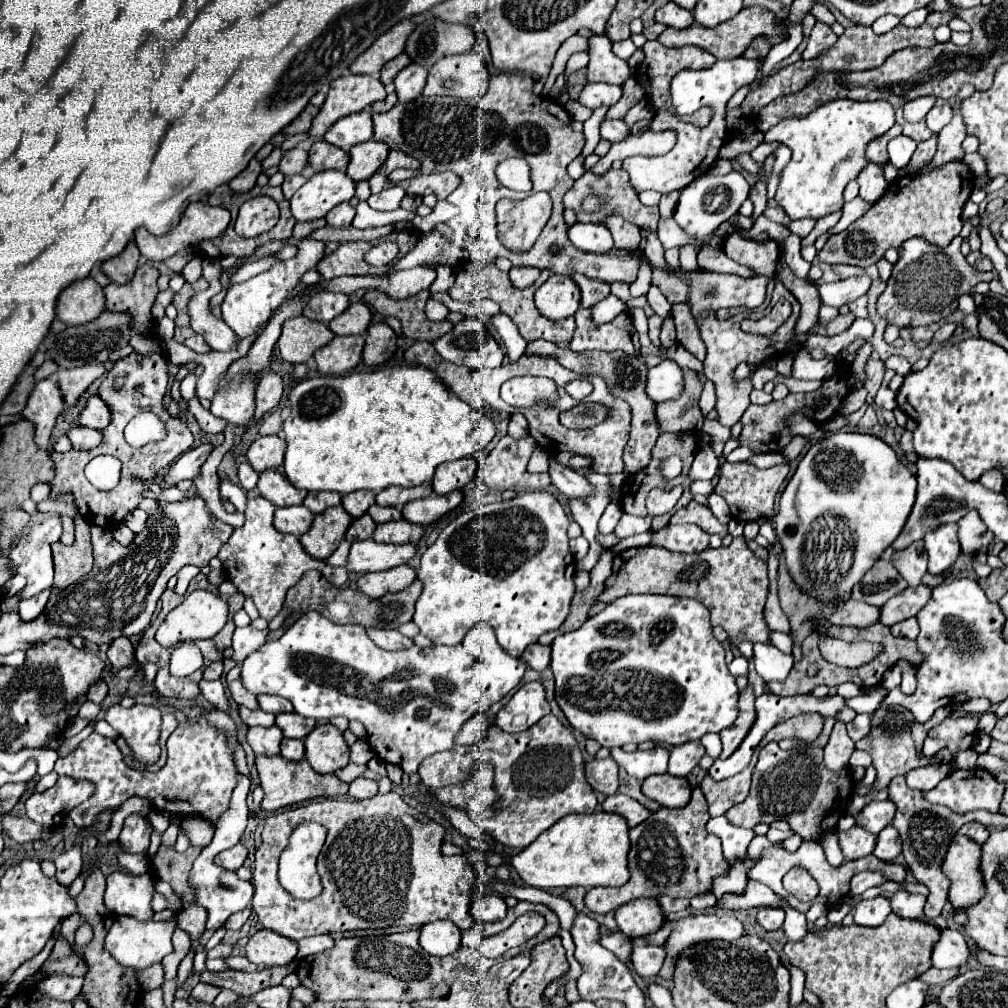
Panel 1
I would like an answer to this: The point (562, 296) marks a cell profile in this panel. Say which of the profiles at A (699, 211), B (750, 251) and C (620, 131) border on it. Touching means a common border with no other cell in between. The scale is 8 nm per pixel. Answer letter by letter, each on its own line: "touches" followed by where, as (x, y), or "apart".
A: apart
B: apart
C: apart

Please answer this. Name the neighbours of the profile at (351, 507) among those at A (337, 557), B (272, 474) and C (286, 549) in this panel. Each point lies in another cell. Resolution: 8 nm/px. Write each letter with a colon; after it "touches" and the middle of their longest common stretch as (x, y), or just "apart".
A: apart
B: apart
C: apart

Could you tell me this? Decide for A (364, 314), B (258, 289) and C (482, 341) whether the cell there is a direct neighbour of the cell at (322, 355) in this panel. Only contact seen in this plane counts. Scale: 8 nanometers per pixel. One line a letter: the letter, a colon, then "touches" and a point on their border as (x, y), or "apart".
A: touches (349, 334)
B: apart
C: apart

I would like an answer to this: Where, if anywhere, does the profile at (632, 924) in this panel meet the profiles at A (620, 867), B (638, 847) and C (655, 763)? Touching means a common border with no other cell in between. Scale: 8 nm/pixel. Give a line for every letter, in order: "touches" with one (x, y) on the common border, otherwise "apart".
A: apart
B: touches (636, 899)
C: apart

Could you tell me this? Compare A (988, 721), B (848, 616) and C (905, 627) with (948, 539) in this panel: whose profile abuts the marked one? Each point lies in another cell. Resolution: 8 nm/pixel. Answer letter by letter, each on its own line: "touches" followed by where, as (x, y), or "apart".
A: apart
B: apart
C: apart

